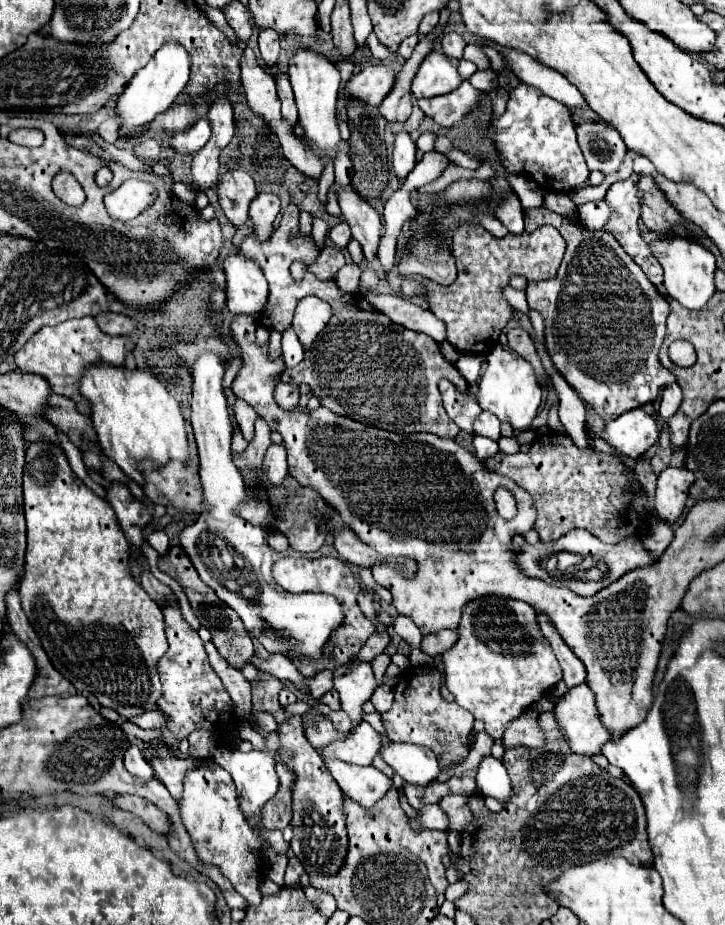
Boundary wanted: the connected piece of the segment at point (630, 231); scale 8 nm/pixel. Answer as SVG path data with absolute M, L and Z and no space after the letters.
M625 180L625 182L617 182L613 184L609 190L607 190L607 196L605 196L605 202L609 204L609 208L613 208L613 216L609 218L609 224L605 224L605 232L613 234L617 238L617 242L625 248L625 252L641 266L641 270L645 272L645 276L655 284L663 284L663 270L661 270L661 264L657 262L657 258L651 254L649 250L649 244L641 238L639 234L639 210L641 210L641 204L639 204L639 196L637 196L637 188L635 188L635 182L633 180Z

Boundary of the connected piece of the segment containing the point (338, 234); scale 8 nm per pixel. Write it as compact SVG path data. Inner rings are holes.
M339 222L335 224L331 230L329 230L329 240L337 246L337 248L345 248L347 242L351 240L351 230L345 222Z

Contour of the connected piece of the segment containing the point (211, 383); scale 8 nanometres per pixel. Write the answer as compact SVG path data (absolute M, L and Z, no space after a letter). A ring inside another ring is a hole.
M205 352L193 366L191 370L193 374L193 400L191 400L191 426L193 426L193 434L197 440L197 448L199 448L199 458L201 458L201 482L203 482L203 490L205 490L205 502L211 506L209 512L203 512L193 524L189 524L181 534L179 534L179 544L181 548L187 552L187 556L191 558L199 578L229 606L233 608L239 618L243 620L245 628L265 646L275 644L277 640L277 648L281 650L281 654L295 658L295 656L321 656L321 650L325 646L325 642L329 640L331 632L343 622L343 612L339 602L329 596L329 594L291 594L291 592L283 592L283 588L279 588L275 584L275 580L271 578L271 566L273 566L273 550L267 546L267 530L249 524L247 520L239 518L233 514L233 508L245 498L245 486L241 480L239 470L235 468L235 464L231 462L231 434L233 434L233 420L229 418L229 410L227 410L227 400L223 394L223 374L225 374L225 366L219 362L219 358L213 352Z

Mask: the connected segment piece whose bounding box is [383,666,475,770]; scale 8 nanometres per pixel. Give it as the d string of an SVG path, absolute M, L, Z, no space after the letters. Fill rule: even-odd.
M409 668L401 672L395 686L395 702L389 712L383 714L383 726L387 738L393 742L413 742L427 746L435 752L441 770L447 770L459 762L465 762L471 748L473 714L461 708L457 702L447 702L441 696L441 672L437 668Z

